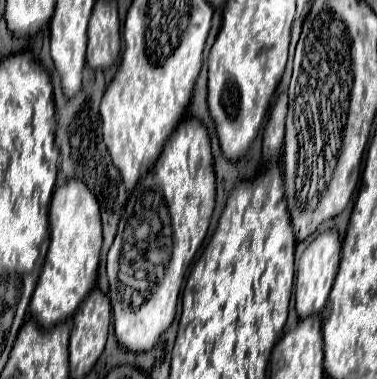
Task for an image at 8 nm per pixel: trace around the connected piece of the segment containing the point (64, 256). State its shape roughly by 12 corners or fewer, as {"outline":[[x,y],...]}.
{"outline":[[69,179],[49,205],[51,245],[31,315],[69,319],[93,289],[99,203]]}

